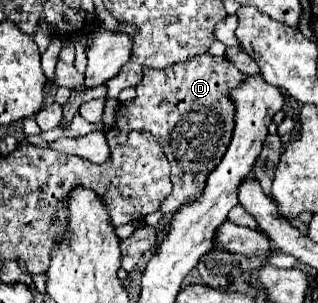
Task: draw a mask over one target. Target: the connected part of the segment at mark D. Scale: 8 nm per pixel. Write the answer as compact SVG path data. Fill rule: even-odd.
M207 53L195 55L167 69L143 67L137 97L119 105L115 127L119 131L149 131L157 137L171 163L173 191L159 207L163 215L173 215L183 205L201 197L207 175L219 165L231 141L233 105L227 97L227 89L239 85L243 77L245 75L225 57L211 57Z

